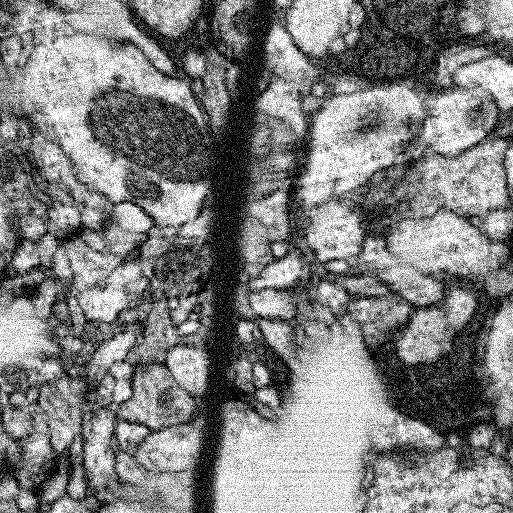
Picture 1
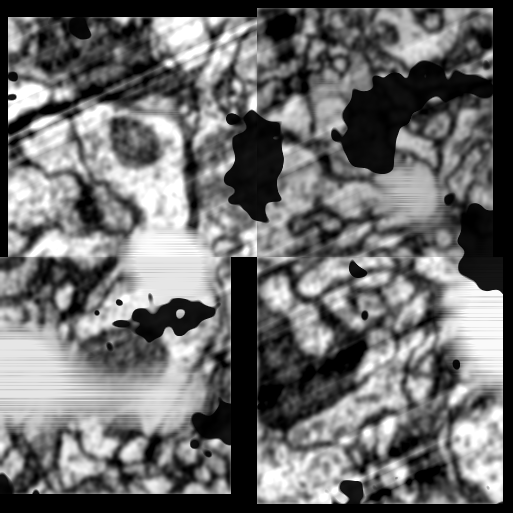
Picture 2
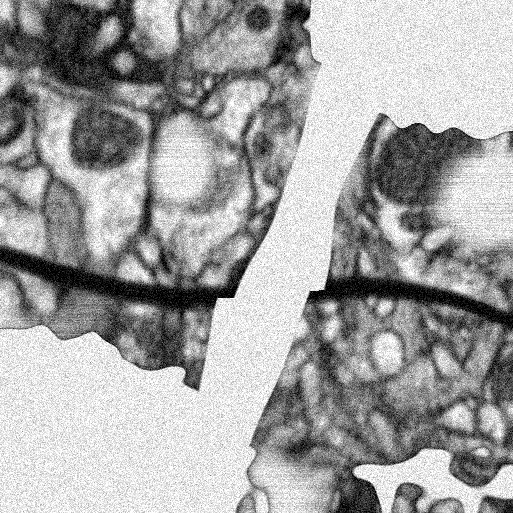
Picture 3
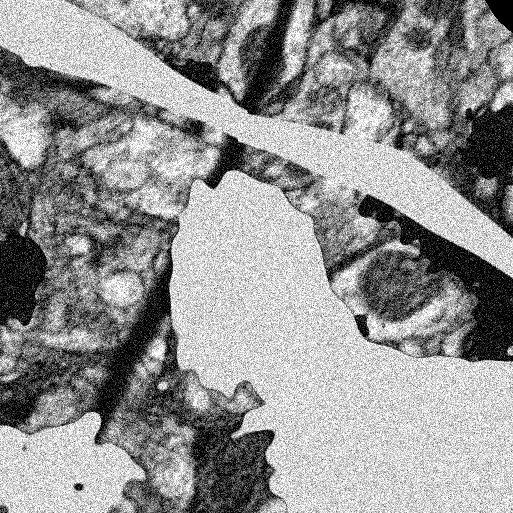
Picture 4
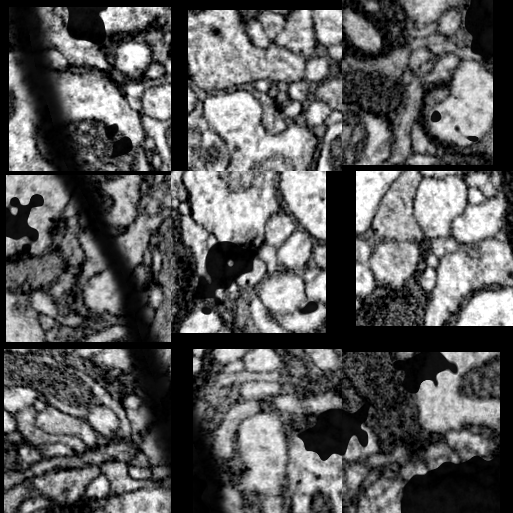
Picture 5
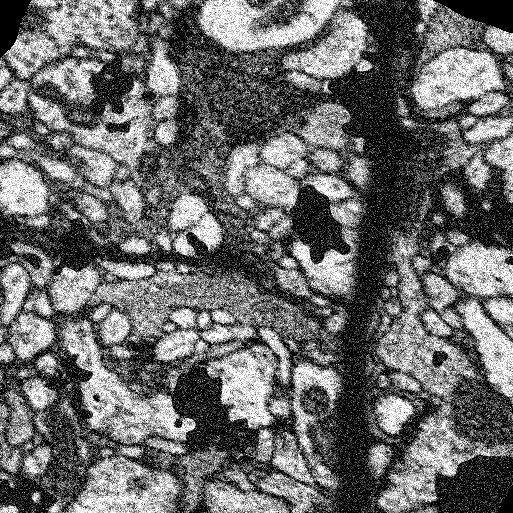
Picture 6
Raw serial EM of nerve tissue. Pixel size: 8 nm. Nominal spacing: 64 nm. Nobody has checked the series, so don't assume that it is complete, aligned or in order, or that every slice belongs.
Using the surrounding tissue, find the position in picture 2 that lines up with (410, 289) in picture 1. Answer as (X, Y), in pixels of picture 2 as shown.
(321, 282)

